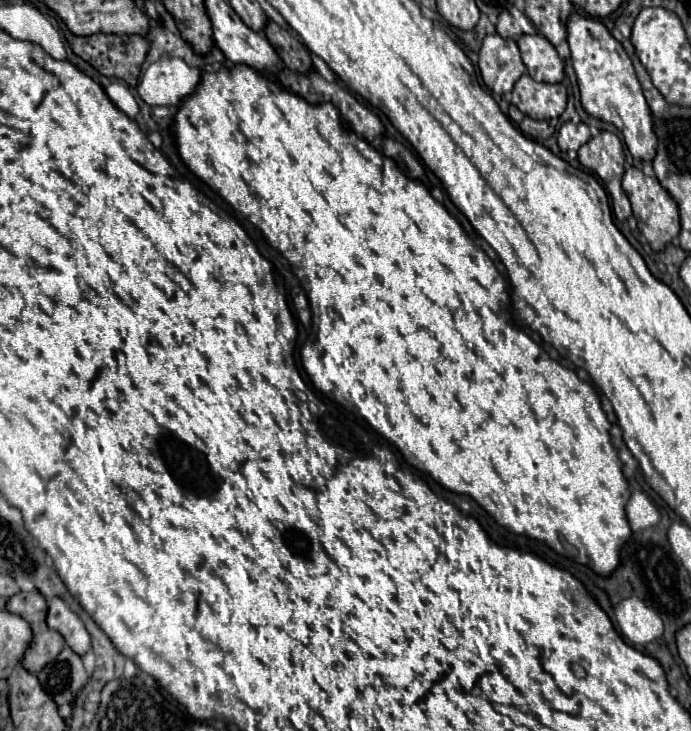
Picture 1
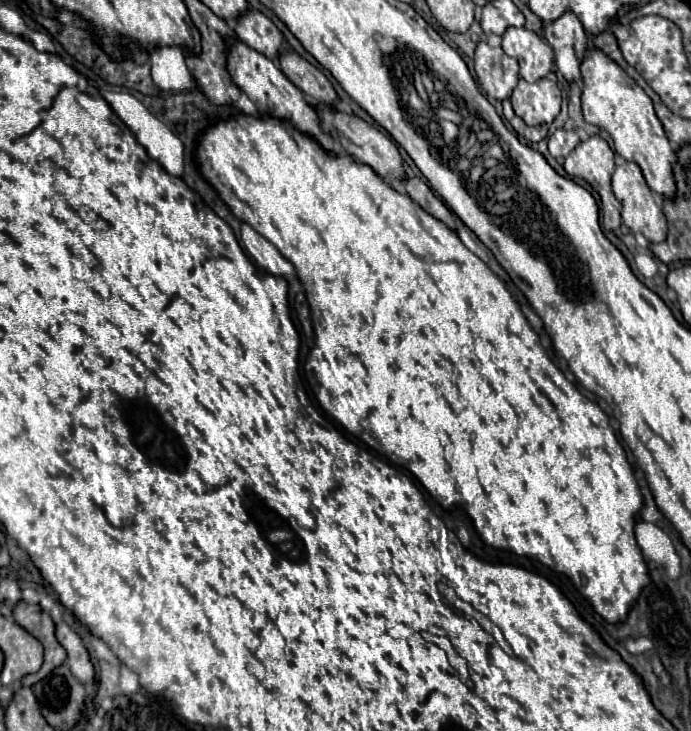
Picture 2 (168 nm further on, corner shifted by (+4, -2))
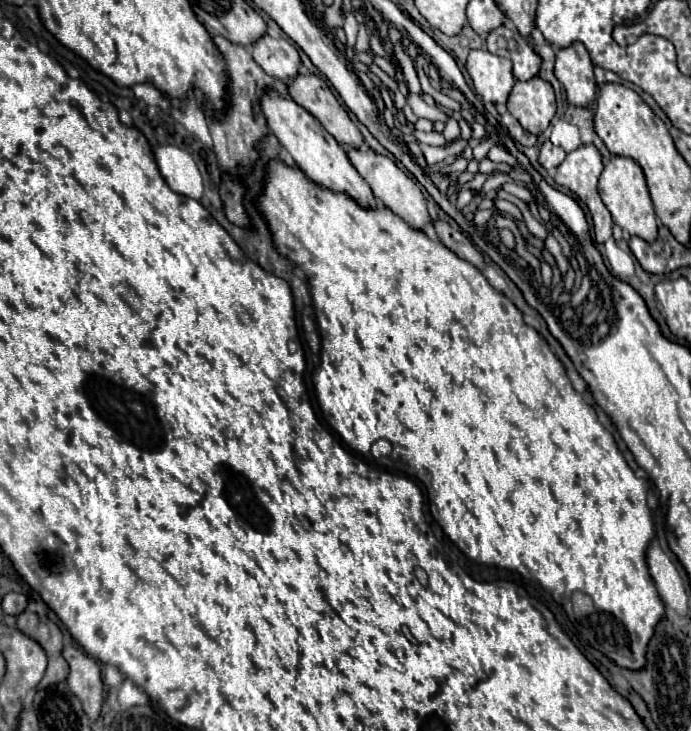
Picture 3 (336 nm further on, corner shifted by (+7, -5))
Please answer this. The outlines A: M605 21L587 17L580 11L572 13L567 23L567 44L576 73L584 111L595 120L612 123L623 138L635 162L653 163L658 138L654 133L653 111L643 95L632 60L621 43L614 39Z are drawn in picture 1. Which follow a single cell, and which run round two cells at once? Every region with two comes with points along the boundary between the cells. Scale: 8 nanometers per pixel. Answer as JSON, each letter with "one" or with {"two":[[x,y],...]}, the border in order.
{"A":"one"}

